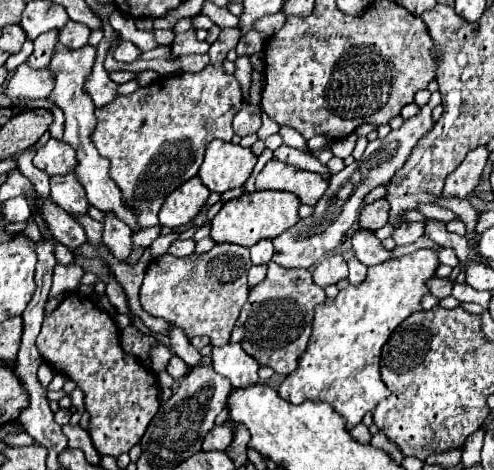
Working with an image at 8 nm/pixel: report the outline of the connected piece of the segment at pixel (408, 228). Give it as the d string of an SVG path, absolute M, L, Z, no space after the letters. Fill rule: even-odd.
M411 222L411 224L401 224L393 232L393 240L397 246L407 246L415 242L417 238L423 236L423 222Z

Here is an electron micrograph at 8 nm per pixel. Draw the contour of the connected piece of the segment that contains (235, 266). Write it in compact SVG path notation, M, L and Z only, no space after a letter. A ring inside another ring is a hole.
M217 244L205 254L191 254L185 258L165 254L149 262L139 300L147 314L179 324L187 338L209 336L213 346L225 346L239 318L239 310L249 296L249 268L249 248L237 244Z

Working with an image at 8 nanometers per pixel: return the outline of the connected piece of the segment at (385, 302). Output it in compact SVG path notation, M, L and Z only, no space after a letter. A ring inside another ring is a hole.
M423 248L413 254L407 254L403 258L391 258L379 266L371 266L367 270L367 278L353 286L349 284L343 288L333 300L325 300L315 308L315 320L313 320L313 332L307 346L307 352L299 358L297 372L291 372L283 384L279 386L279 396L285 398L291 404L303 404L303 402L327 402L339 416L343 416L347 430L357 426L363 416L373 410L379 400L389 396L389 388L383 384L379 374L379 356L383 344L389 340L391 332L411 314L421 312L421 298L429 294L427 280L435 276L439 268L439 254L437 250Z

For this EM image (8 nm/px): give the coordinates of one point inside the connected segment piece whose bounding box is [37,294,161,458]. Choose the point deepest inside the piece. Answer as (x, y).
(78, 339)

